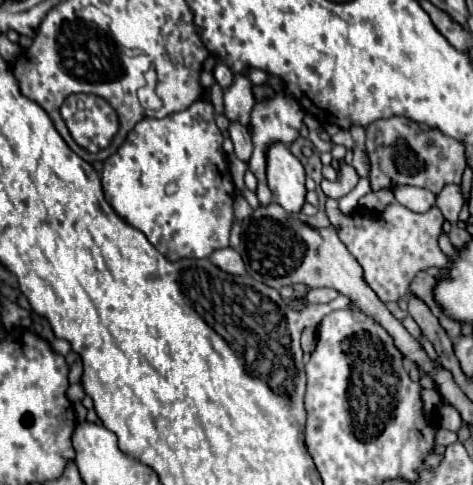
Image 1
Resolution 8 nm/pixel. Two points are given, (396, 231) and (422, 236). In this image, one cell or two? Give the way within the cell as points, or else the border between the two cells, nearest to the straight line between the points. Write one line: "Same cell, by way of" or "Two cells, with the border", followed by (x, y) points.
Same cell, by way of (414, 228)

